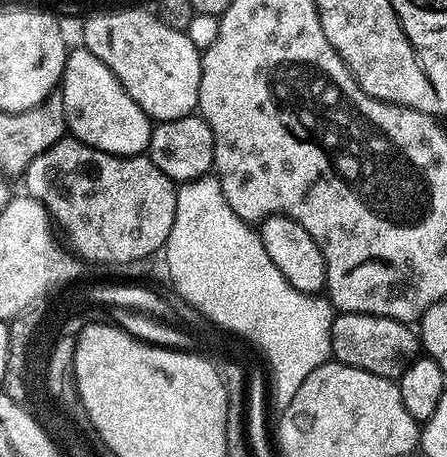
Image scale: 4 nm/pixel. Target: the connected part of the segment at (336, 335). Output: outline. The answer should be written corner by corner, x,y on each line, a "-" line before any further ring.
338,313
331,324
332,357
351,368
363,368
375,376
400,379
419,354
419,334
412,325
374,314

